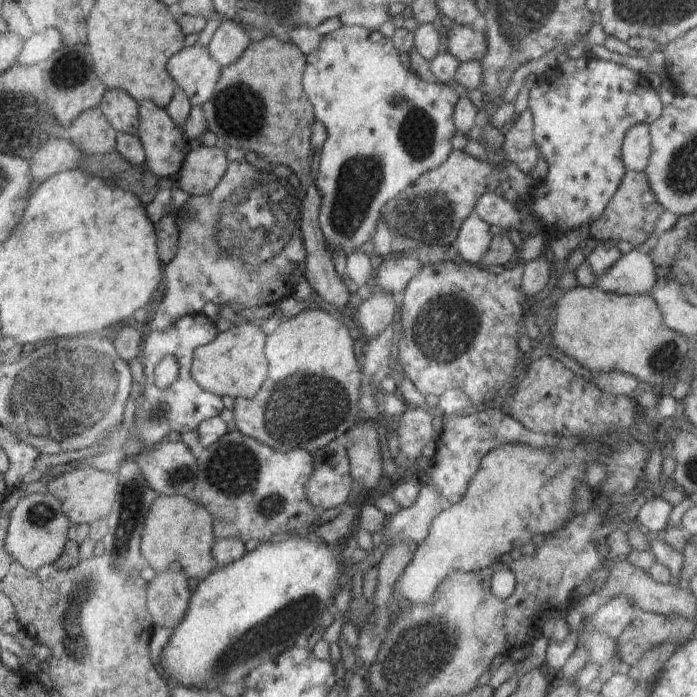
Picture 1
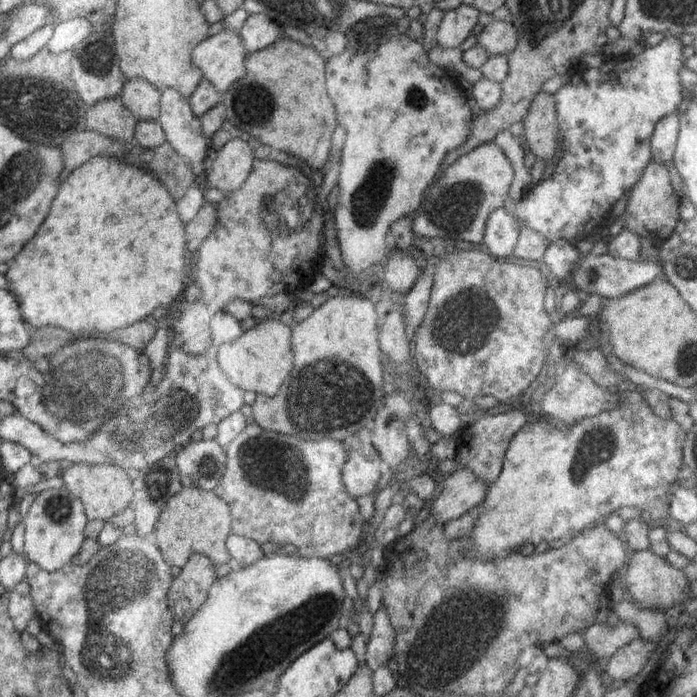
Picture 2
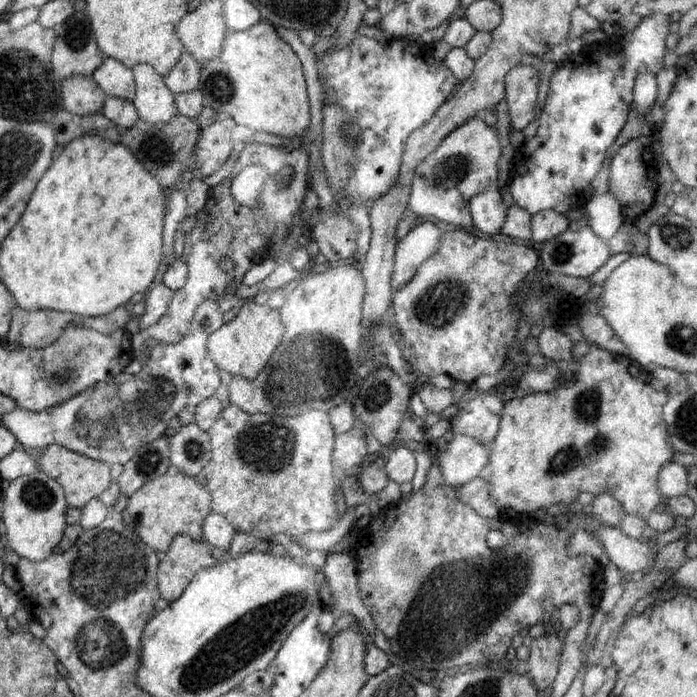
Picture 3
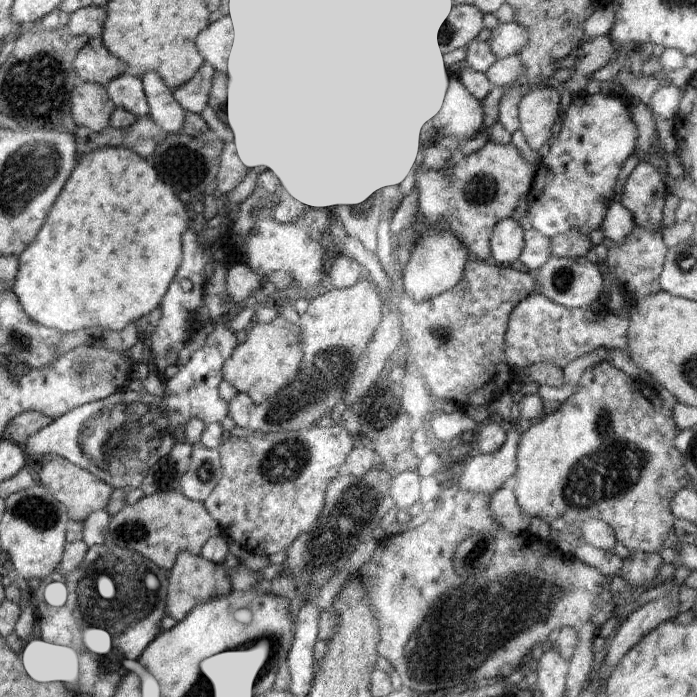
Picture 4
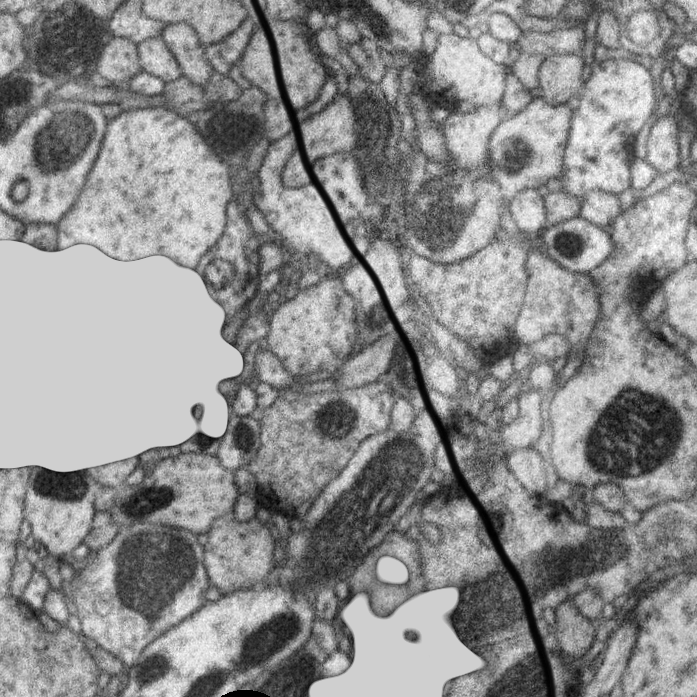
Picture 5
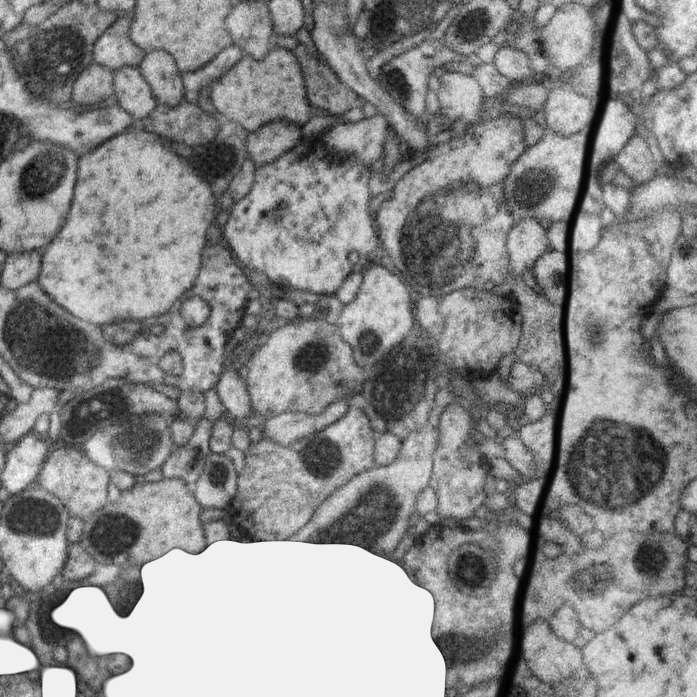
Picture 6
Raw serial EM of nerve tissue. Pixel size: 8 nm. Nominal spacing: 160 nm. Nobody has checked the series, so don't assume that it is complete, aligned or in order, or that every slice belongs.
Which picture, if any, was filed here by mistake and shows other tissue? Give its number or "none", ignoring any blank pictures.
none

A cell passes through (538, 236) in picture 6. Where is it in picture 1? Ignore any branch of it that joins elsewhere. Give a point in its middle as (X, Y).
(475, 237)

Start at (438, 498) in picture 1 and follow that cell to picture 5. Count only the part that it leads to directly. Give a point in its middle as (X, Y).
(526, 430)

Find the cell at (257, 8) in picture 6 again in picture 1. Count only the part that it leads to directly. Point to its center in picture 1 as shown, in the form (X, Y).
(196, 71)

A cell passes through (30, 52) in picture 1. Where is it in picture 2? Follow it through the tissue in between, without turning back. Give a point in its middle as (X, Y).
(68, 34)

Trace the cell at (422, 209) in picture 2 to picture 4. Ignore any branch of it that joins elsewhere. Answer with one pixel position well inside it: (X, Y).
(471, 197)

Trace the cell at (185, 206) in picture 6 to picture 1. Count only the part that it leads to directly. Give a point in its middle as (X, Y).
(87, 258)

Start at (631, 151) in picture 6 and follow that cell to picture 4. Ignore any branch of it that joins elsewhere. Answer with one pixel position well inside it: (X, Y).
(645, 194)

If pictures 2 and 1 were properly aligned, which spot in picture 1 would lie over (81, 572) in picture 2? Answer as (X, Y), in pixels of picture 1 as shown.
(63, 576)

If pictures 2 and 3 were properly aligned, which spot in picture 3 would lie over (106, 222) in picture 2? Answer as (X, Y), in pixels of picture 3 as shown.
(80, 208)

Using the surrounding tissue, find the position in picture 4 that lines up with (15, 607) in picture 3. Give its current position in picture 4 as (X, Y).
(15, 623)

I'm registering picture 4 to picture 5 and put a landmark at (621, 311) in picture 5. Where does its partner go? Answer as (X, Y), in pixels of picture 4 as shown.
(605, 344)

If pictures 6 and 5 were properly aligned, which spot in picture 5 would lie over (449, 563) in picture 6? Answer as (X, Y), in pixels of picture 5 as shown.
(471, 521)

